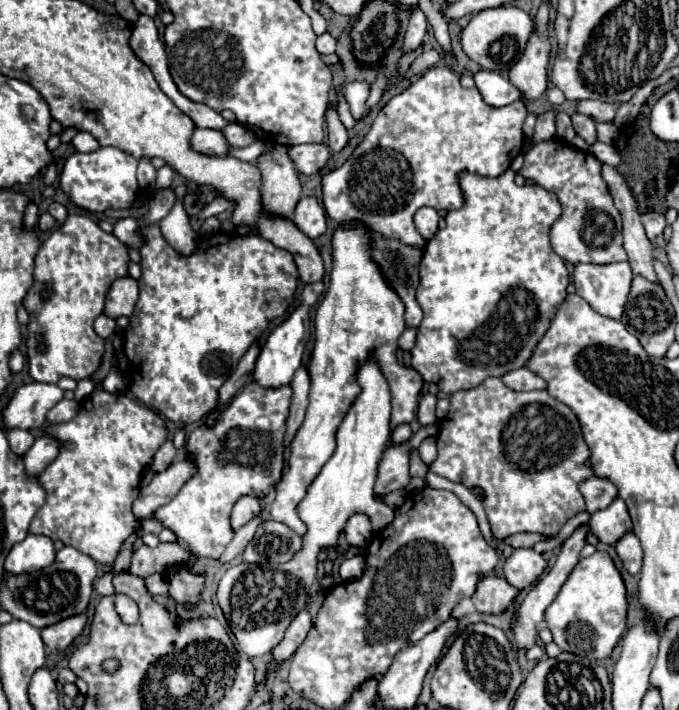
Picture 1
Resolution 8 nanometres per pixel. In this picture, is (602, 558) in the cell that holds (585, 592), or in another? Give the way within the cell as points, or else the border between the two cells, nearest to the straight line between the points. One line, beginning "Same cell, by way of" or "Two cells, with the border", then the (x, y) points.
Same cell, by way of (585, 586)

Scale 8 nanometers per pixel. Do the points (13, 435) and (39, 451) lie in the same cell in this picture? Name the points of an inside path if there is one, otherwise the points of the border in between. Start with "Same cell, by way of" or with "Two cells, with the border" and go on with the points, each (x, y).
Two cells, with the border (23, 457), (23, 455), (30, 449), (30, 446), (32, 446), (32, 444), (35, 442), (36, 434)

